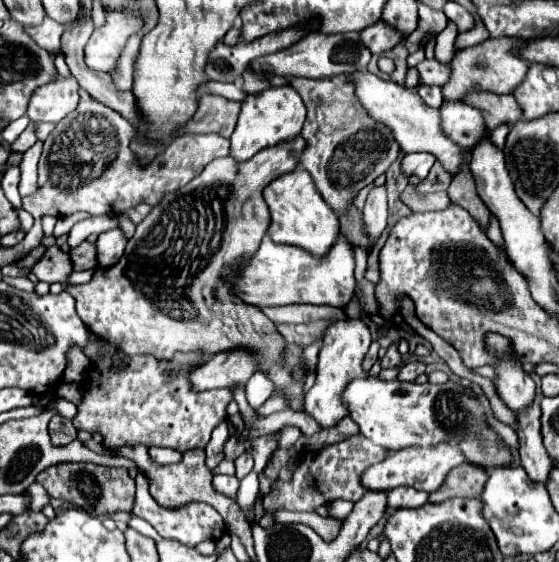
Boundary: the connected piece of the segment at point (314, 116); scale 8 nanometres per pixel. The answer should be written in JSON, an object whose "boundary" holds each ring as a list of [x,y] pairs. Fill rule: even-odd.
{"boundary":[[[347,75],[327,77],[321,81],[293,77],[289,83],[297,89],[307,107],[307,121],[301,131],[307,141],[307,149],[299,161],[299,167],[311,173],[315,187],[327,205],[339,213],[345,213],[343,209],[347,209],[347,203],[351,203],[365,185],[373,183],[373,179],[385,173],[397,159],[399,143],[395,141],[391,129],[373,121],[357,103]]]}

